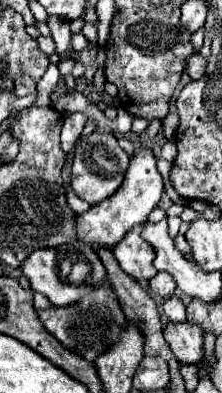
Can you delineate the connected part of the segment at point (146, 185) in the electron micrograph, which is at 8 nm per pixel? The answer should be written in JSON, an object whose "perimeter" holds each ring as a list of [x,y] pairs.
{"perimeter":[[[142,147],[130,159],[130,167],[126,171],[126,177],[124,177],[124,183],[120,185],[120,189],[106,201],[102,201],[102,203],[90,207],[86,213],[78,215],[78,219],[76,219],[78,239],[86,241],[94,249],[96,247],[114,247],[126,235],[126,231],[130,231],[138,223],[146,223],[148,213],[158,205],[162,193],[164,193],[164,181],[158,171],[156,157],[150,149]]]}

